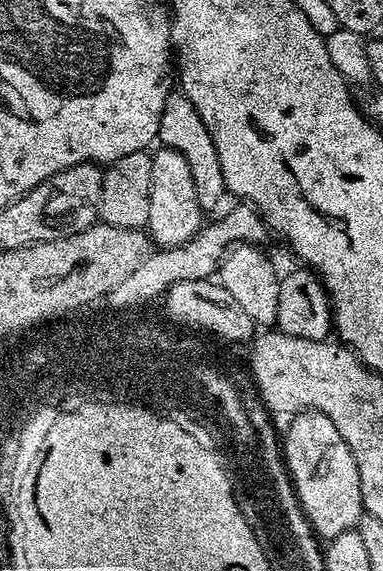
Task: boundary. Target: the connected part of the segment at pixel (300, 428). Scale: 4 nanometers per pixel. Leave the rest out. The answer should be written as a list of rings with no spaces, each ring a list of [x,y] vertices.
[[[304,411],[294,415],[289,429],[283,432],[283,457],[297,501],[313,532],[328,542],[339,534],[352,532],[361,521],[361,487],[355,458],[335,430],[335,422],[321,412]]]

